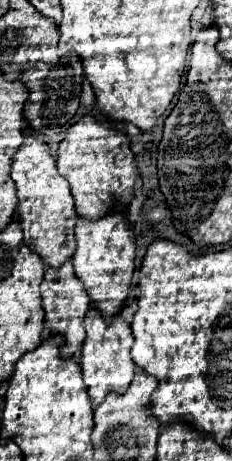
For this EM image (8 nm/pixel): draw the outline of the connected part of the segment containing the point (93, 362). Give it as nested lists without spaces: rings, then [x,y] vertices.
[[[91,307],[85,317],[85,329],[87,329],[87,337],[85,337],[83,351],[81,351],[81,373],[83,373],[87,393],[91,397],[91,405],[95,409],[99,407],[99,403],[103,403],[105,395],[127,391],[127,387],[133,381],[137,365],[133,363],[129,355],[129,349],[133,345],[131,327],[123,321],[121,315],[113,317],[111,325],[105,325],[101,313],[95,307]]]

